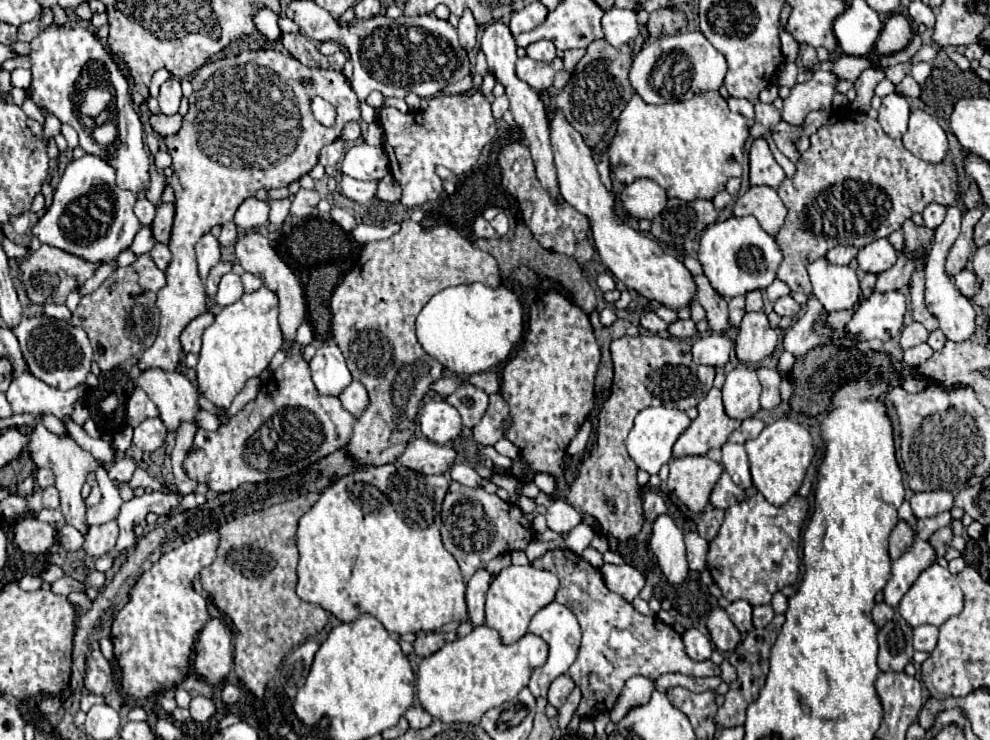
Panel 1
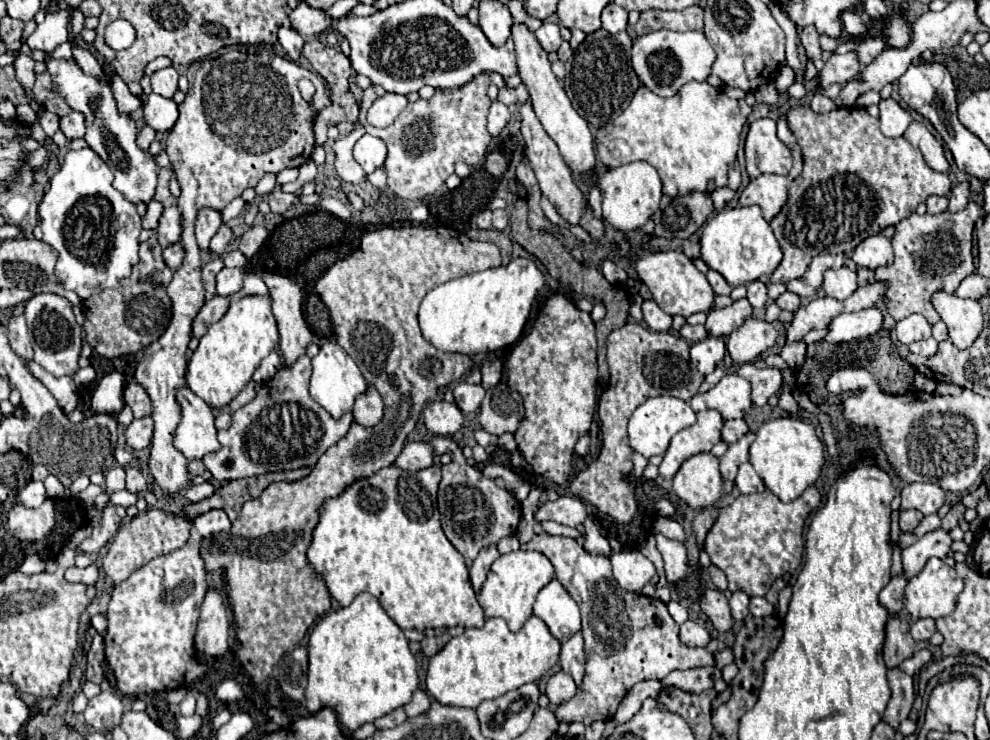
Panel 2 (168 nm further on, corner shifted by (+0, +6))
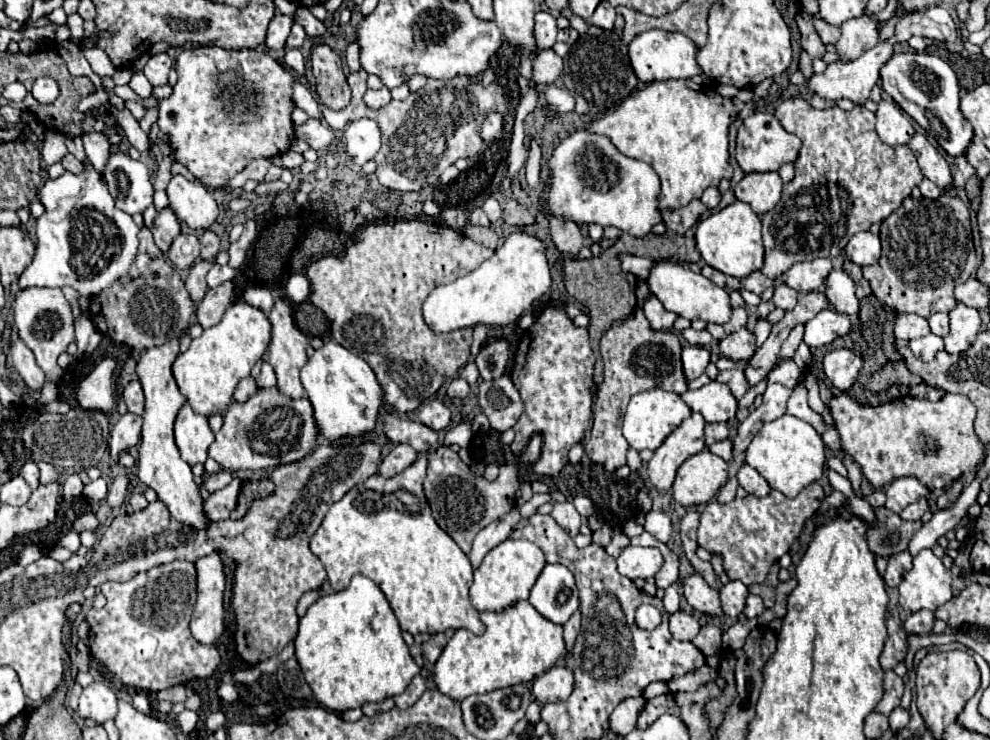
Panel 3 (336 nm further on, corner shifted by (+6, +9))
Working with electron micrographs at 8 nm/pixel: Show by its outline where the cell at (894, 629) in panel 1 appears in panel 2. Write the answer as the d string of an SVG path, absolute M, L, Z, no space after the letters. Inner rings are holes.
M892 616L886 624L886 640L882 648L882 656L888 668L896 668L902 660L910 658L914 654L916 642L910 634L904 634L900 630L900 618Z

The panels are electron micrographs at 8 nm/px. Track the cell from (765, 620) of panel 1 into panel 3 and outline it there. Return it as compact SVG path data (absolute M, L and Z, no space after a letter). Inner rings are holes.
M748 595L744 615L746 615L748 619L754 619L754 617L758 617L758 615L762 615L762 613L764 613L764 603L762 603L762 599L760 599L758 595Z

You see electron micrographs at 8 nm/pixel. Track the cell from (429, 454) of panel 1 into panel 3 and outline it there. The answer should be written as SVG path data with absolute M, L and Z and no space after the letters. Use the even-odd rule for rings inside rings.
M396 445L380 463L378 473L382 477L394 477L402 473L408 465L412 465L416 459L416 451L410 449L410 445Z

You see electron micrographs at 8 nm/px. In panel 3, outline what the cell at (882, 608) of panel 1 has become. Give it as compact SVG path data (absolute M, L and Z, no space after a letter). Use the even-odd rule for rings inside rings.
M902 551L894 557L888 559L888 569L886 569L886 575L884 575L884 583L888 587L898 587L904 573L908 573L912 569L912 555L908 551Z

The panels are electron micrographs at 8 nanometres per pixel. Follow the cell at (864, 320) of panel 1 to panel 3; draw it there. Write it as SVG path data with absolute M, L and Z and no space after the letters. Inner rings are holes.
M834 309L820 311L814 319L806 323L804 343L808 347L822 347L832 343L836 337L842 337L850 333L850 319L846 315L840 315Z

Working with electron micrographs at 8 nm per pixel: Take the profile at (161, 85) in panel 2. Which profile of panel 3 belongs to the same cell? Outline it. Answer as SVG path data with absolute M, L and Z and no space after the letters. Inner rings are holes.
M158 53L152 55L144 65L144 75L152 85L166 85L170 69L172 69L172 59L168 57L168 53Z

